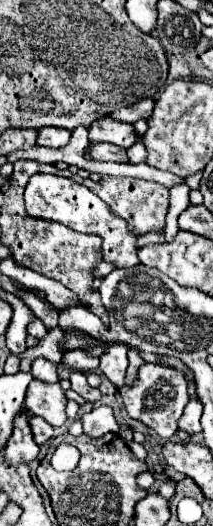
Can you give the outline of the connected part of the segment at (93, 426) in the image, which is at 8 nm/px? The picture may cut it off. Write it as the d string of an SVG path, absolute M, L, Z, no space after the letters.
M98 406L92 412L84 414L82 424L84 424L84 432L92 438L120 430L120 424L114 418L114 410L110 406Z

